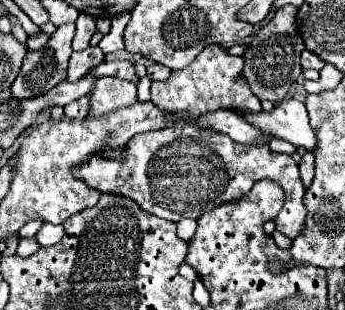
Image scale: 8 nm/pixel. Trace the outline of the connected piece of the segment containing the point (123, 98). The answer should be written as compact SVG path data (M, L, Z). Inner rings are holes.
M99 77L89 97L91 97L89 115L99 117L117 107L127 107L137 103L137 85L117 77Z

